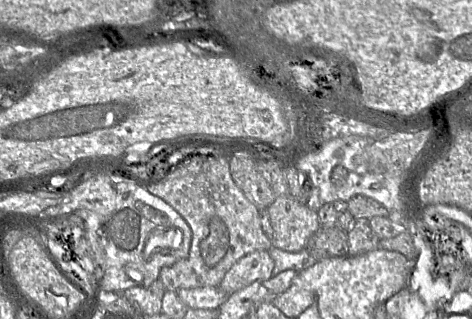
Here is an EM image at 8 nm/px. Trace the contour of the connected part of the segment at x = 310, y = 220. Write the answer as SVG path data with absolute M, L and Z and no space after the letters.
M291 195L277 196L267 210L274 232L272 246L284 251L299 252L305 249L309 238L321 227L317 211L304 206Z

